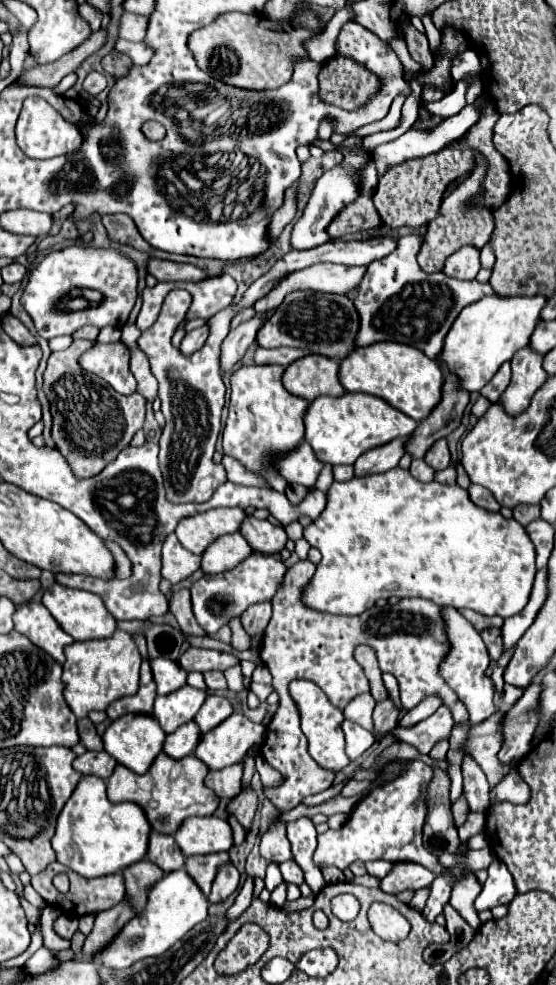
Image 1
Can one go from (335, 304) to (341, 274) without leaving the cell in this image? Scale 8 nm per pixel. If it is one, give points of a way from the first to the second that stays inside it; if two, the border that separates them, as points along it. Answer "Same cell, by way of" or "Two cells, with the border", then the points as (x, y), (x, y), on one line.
Two cells, with the border (275, 310), (285, 300), (285, 297), (293, 293), (293, 291), (311, 290), (320, 291), (321, 293), (332, 293), (351, 296)

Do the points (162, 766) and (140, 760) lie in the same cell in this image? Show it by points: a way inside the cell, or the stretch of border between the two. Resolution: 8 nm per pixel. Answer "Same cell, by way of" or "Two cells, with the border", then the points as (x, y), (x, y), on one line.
Two cells, with the border (118, 764), (123, 764), (127, 769), (142, 775), (151, 768), (157, 755), (163, 752)

